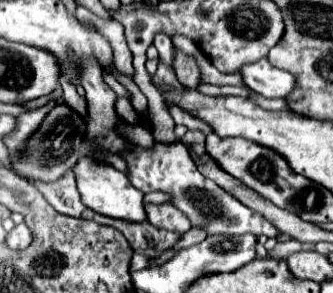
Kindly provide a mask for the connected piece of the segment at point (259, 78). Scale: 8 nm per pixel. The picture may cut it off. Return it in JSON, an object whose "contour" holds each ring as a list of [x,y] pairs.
{"contour":[[[260,59],[258,63],[252,63],[244,67],[242,71],[244,83],[254,89],[256,93],[272,99],[272,97],[288,97],[294,87],[296,79],[288,71],[280,71],[268,63],[268,59]]]}

